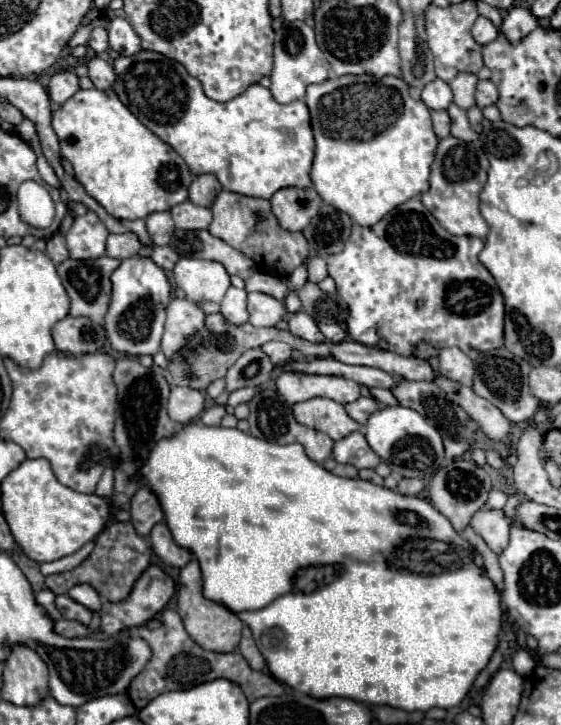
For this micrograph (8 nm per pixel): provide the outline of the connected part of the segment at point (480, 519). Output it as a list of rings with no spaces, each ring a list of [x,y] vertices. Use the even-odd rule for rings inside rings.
[[[477,510],[471,518],[471,526],[479,536],[483,536],[483,540],[495,554],[501,554],[509,544],[509,522],[501,510]]]

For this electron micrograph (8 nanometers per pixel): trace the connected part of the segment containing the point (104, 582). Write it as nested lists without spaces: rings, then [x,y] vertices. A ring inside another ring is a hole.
[[[113,522],[101,532],[101,542],[97,540],[93,552],[77,568],[69,570],[69,572],[47,576],[45,584],[55,594],[67,594],[67,590],[71,586],[87,582],[97,592],[101,592],[103,598],[107,598],[111,602],[121,602],[123,598],[127,598],[135,580],[149,564],[151,564],[151,548],[149,548],[147,540],[137,534],[137,530],[133,528],[131,522]]]

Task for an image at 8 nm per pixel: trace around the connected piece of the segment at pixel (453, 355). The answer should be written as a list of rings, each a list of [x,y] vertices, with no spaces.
[[[419,344],[417,348],[417,356],[419,358],[429,358],[429,356],[439,356],[439,374],[453,380],[453,382],[459,382],[459,384],[465,384],[467,388],[473,388],[473,376],[475,376],[475,368],[473,368],[473,362],[467,354],[463,354],[459,348],[445,348],[445,350],[435,350],[427,344]]]

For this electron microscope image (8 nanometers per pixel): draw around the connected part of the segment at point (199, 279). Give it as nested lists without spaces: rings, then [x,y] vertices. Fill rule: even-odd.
[[[181,258],[173,268],[173,276],[185,296],[199,304],[219,302],[231,286],[225,266],[213,260]]]

